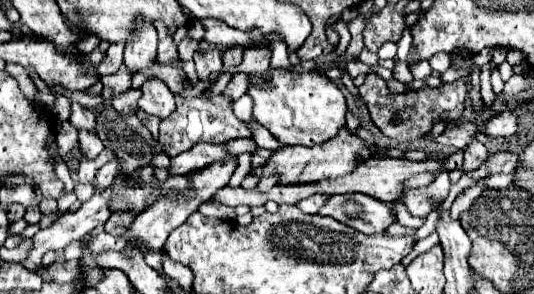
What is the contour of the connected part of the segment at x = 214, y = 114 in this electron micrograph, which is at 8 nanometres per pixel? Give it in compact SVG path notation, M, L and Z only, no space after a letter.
M217 95L213 99L183 99L183 97L175 97L177 101L177 109L173 113L173 117L167 117L161 121L161 135L159 141L165 147L165 151L173 157L179 155L187 149L191 149L195 143L205 141L205 143L223 143L227 139L251 139L251 129L247 127L247 123L243 123L241 119L235 117L233 113L233 101L225 95Z

